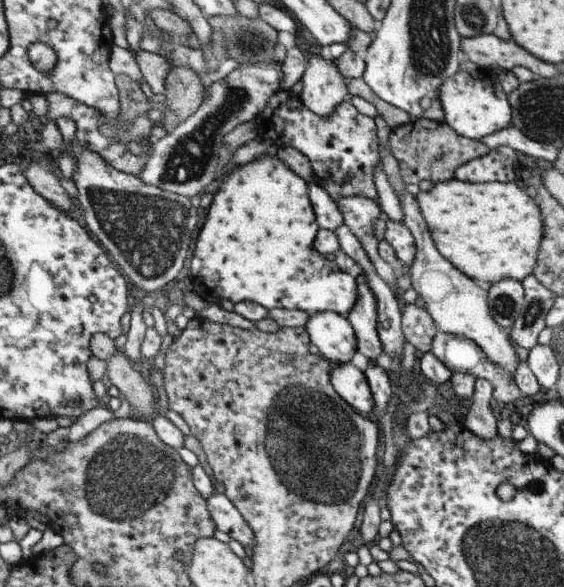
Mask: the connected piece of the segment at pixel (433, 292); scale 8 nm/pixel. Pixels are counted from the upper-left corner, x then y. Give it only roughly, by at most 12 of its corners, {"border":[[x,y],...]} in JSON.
{"border":[[396,159],[379,162],[416,247],[411,288],[438,331],[469,338],[513,379],[517,347],[486,286],[438,254]]}

